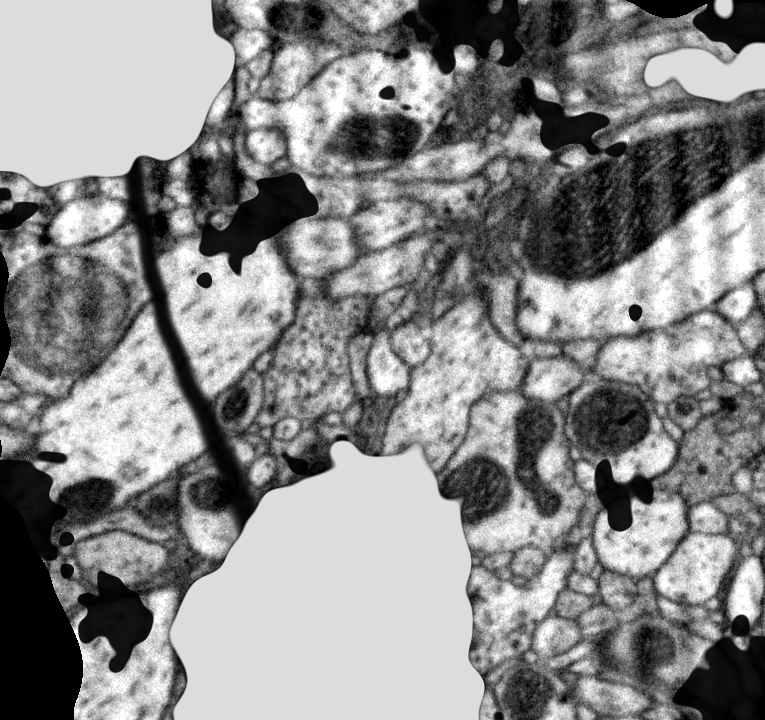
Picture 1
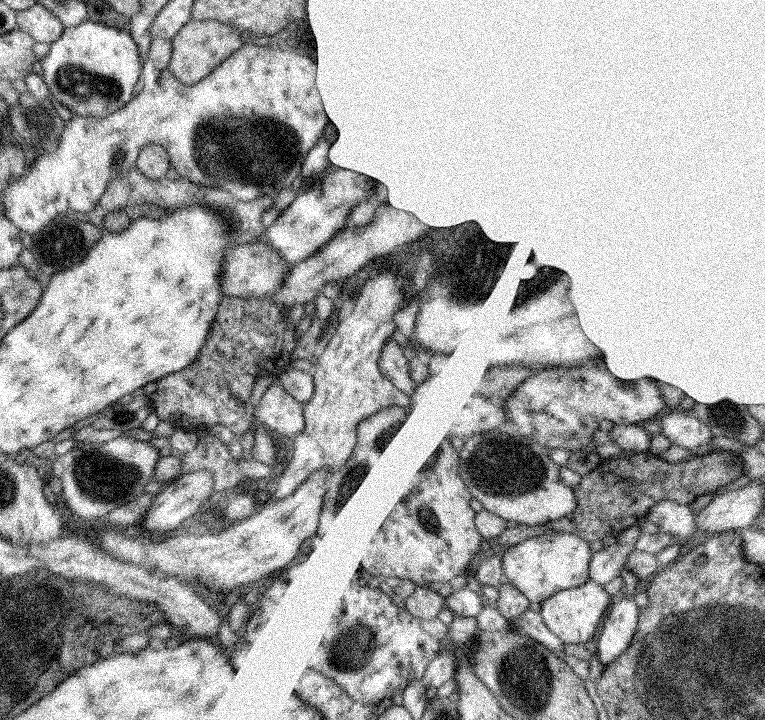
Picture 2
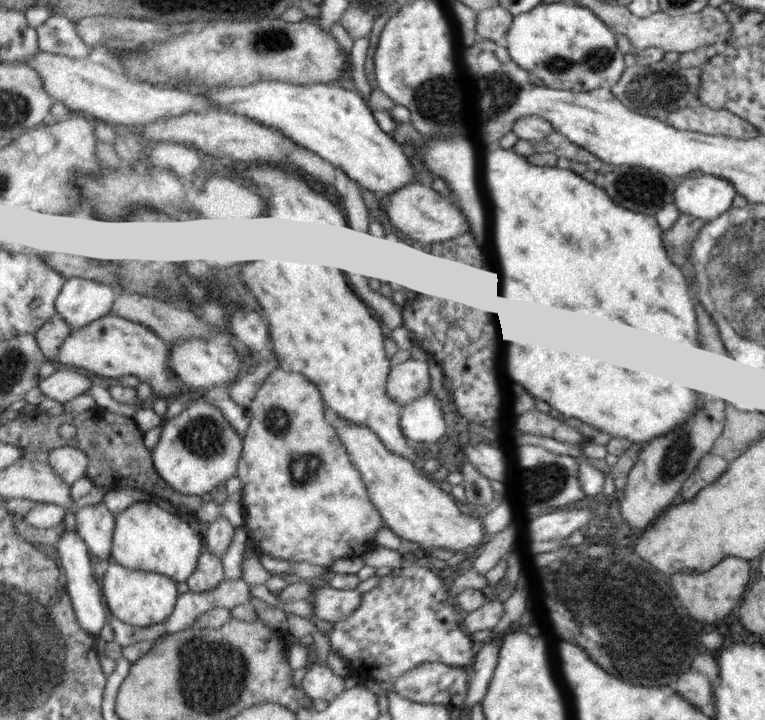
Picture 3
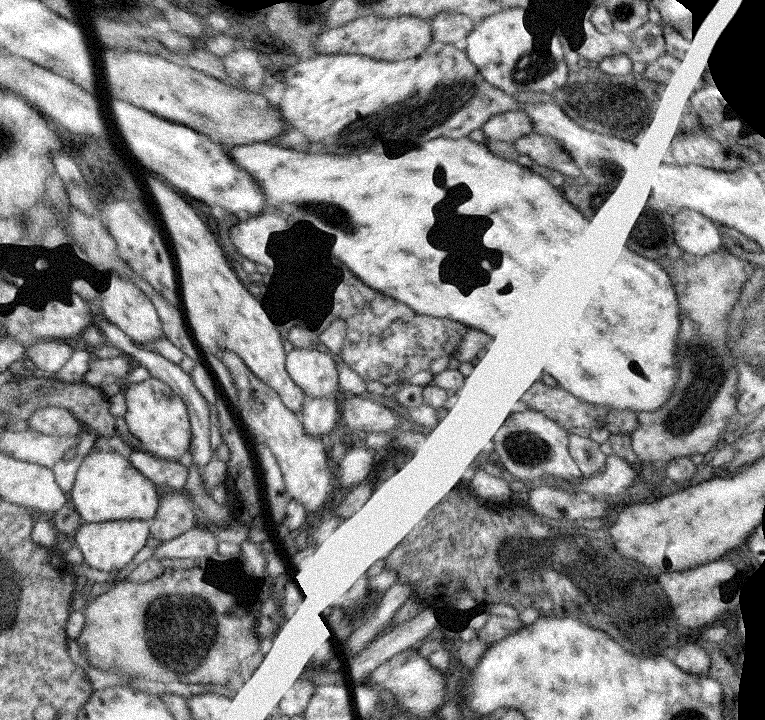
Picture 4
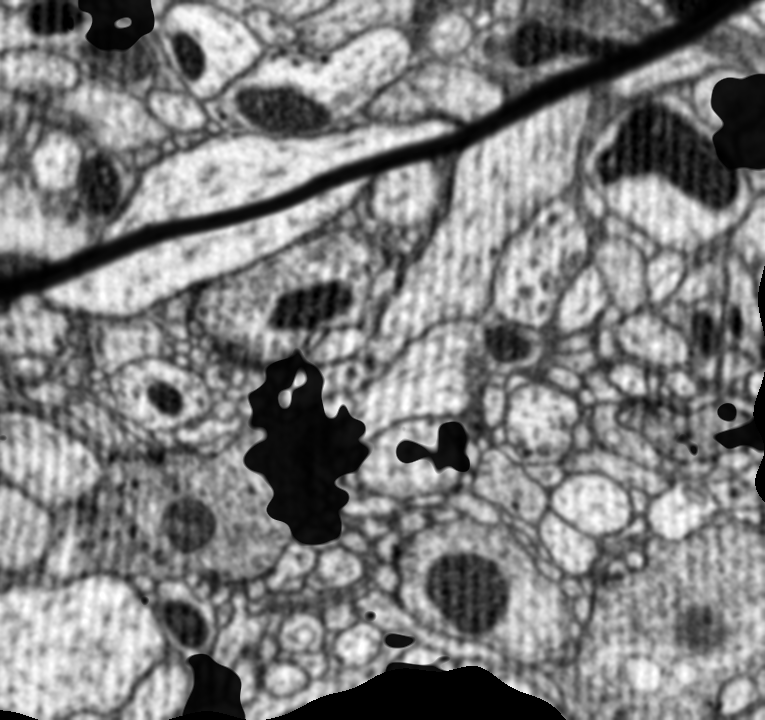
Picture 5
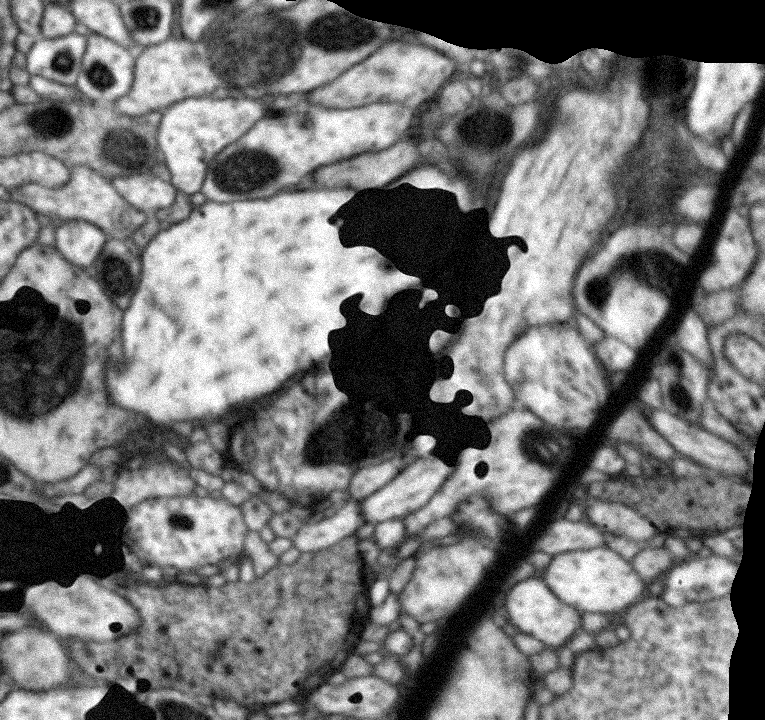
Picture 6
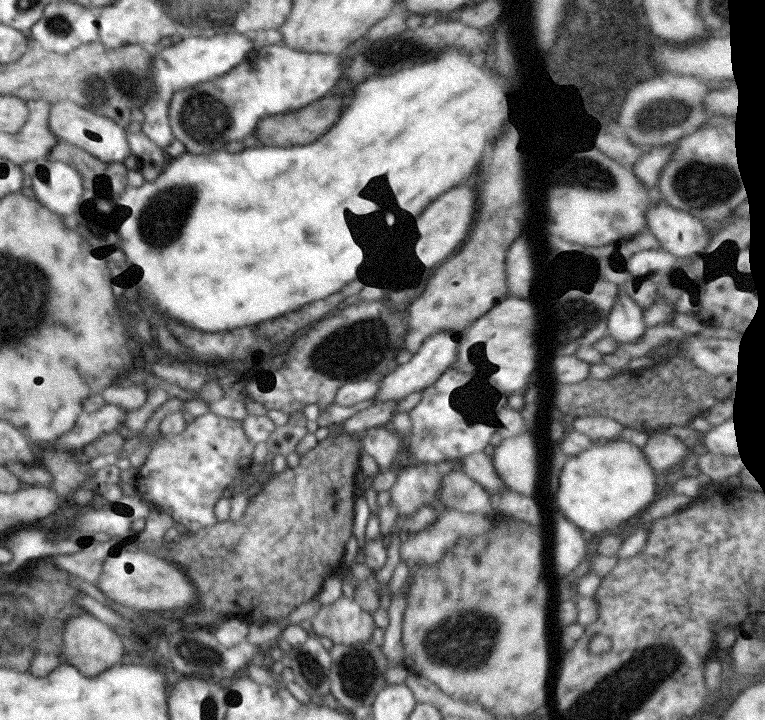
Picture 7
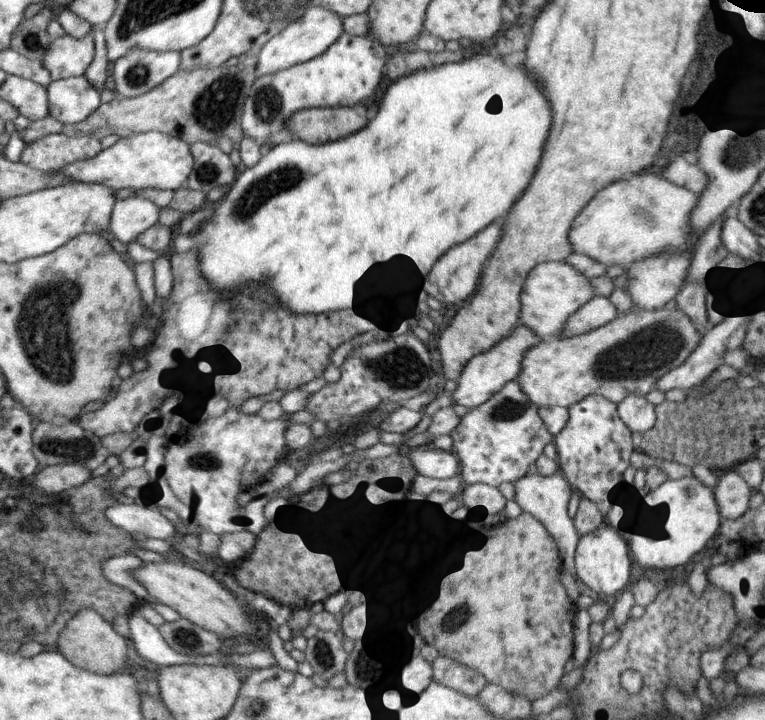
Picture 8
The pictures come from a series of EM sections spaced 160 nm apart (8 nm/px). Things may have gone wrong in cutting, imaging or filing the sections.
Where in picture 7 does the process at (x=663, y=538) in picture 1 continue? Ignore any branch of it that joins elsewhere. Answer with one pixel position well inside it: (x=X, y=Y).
(x=613, y=481)

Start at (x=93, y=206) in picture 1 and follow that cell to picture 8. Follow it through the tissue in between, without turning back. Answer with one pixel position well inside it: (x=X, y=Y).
(x=132, y=217)

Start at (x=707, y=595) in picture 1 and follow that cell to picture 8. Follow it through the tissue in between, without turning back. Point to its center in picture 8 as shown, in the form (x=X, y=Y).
(x=601, y=561)

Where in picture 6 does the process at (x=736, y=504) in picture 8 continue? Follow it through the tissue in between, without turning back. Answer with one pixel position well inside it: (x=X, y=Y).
(x=653, y=563)

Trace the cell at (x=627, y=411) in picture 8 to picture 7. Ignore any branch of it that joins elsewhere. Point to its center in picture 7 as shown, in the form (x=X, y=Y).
(x=568, y=370)

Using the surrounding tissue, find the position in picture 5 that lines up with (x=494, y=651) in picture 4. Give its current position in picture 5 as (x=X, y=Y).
(x=197, y=618)

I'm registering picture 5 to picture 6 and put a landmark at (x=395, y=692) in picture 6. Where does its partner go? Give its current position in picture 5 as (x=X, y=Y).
(x=347, y=566)

